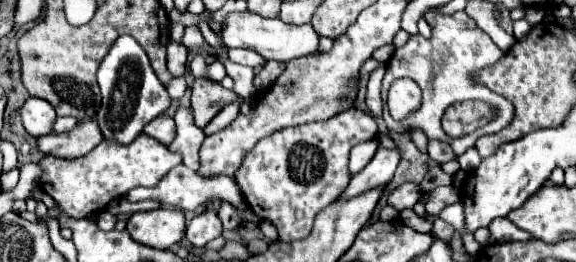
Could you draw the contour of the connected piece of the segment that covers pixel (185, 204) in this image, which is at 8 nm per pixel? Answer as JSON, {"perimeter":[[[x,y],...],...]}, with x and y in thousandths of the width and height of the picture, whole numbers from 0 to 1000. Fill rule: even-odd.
{"perimeter":[[[313,626],[306,641],[299,641],[288,679],[281,679],[281,702],[267,710],[267,718],[233,718],[226,725],[226,740],[219,740],[222,771],[243,771],[243,763],[257,763],[257,756],[271,756],[278,763],[285,786],[299,786],[309,802],[337,802],[340,786],[347,786],[351,771],[365,771],[365,756],[378,756],[378,763],[392,763],[399,771],[410,802],[427,802],[427,763],[420,748],[417,710],[410,702],[410,687],[403,672],[392,664],[378,664],[378,672],[351,672],[337,649],[330,649],[326,634]]]}

